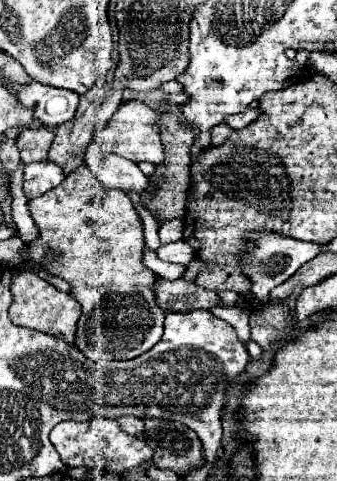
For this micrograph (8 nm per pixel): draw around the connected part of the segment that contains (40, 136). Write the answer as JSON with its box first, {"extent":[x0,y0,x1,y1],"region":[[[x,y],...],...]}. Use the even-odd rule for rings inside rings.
{"extent":[17,127,53,163],"region":[[[37,127],[37,129],[21,129],[17,137],[17,149],[21,151],[23,163],[47,161],[47,151],[53,141],[53,131],[49,131],[47,127]]]}

